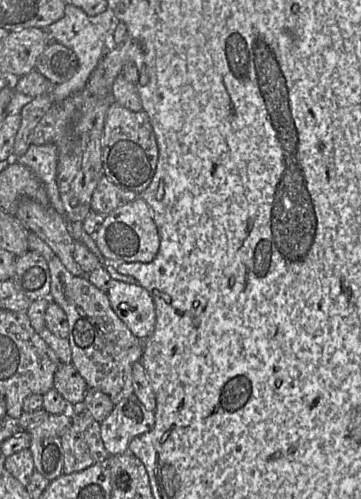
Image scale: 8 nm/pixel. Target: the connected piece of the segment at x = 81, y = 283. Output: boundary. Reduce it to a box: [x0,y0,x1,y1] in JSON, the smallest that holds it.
[27,233,143,405]

